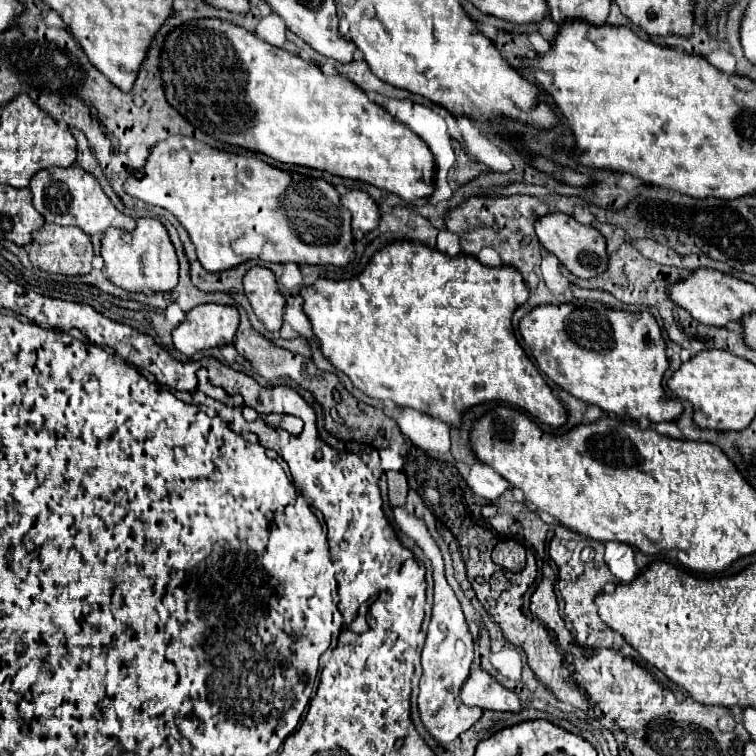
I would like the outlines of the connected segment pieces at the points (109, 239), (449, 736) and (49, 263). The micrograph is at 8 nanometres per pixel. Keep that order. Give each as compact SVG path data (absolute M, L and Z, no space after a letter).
M139 218L133 232L109 228L101 240L101 256L109 282L127 292L165 292L177 286L179 262L165 226L155 218Z
M393 508L393 518L399 526L399 530L409 536L421 550L423 554L431 560L433 566L433 580L435 580L435 604L433 604L433 616L429 622L429 632L425 640L425 648L421 652L421 666L423 666L423 676L419 684L419 716L425 726L425 730L443 746L449 746L461 732L469 730L483 714L481 708L469 708L461 704L459 700L459 688L469 676L469 666L473 662L473 640L469 634L469 628L465 624L465 616L461 612L459 600L451 586L445 580L445 570L443 570L443 556L435 540L431 538L427 526L423 520L415 518L409 514L405 508Z
M43 224L37 232L33 232L29 258L31 258L31 264L39 270L53 272L53 274L77 276L77 274L87 274L91 270L93 246L91 246L89 236L81 228L75 228L75 226L61 228L55 224Z

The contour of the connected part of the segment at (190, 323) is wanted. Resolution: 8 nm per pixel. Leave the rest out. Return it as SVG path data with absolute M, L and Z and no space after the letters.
M199 304L185 314L185 320L173 330L173 344L179 352L193 356L199 350L225 346L233 342L239 326L235 306Z

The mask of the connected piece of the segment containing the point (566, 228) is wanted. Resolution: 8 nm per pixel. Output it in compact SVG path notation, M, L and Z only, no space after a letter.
M549 212L545 218L537 220L535 234L539 238L539 244L555 254L563 266L567 266L569 272L573 272L579 278L591 278L607 268L607 252L605 252L605 238L593 228L579 224L573 216L563 212Z

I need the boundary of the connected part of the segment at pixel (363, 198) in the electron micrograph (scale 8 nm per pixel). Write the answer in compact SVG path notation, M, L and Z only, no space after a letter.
M357 188L347 190L347 194L341 196L341 204L351 212L351 224L355 230L371 232L379 224L379 206L373 202L373 198Z

